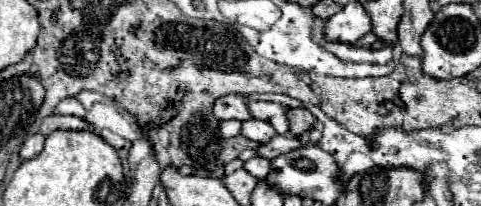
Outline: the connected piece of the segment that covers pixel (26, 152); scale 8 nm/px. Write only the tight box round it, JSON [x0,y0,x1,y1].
[20,133,44,161]

